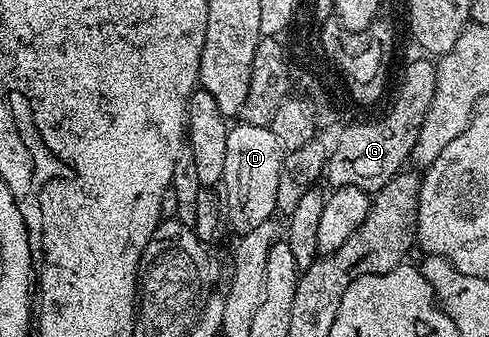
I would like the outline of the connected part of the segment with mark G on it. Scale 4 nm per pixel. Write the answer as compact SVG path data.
M430 59L427 60L408 62L407 77L387 116L371 120L368 124L351 124L340 134L335 148L333 144L330 149L325 169L325 180L331 183L332 189L357 186L357 190L374 194L381 190L381 186L385 186L385 182L389 182L389 178L404 171L406 164L403 163L412 159L411 151L417 142L417 134L421 134L421 122L425 122L425 114L430 110L435 97L436 65Z

